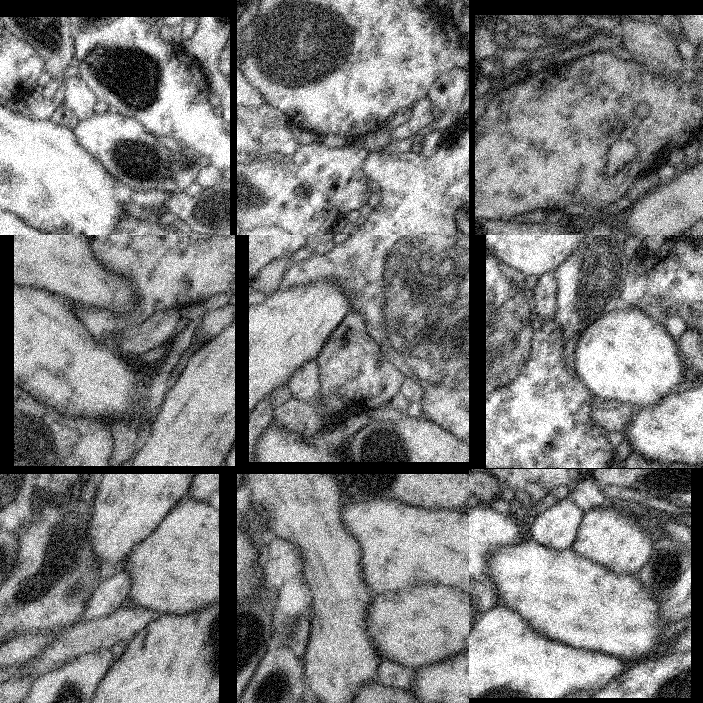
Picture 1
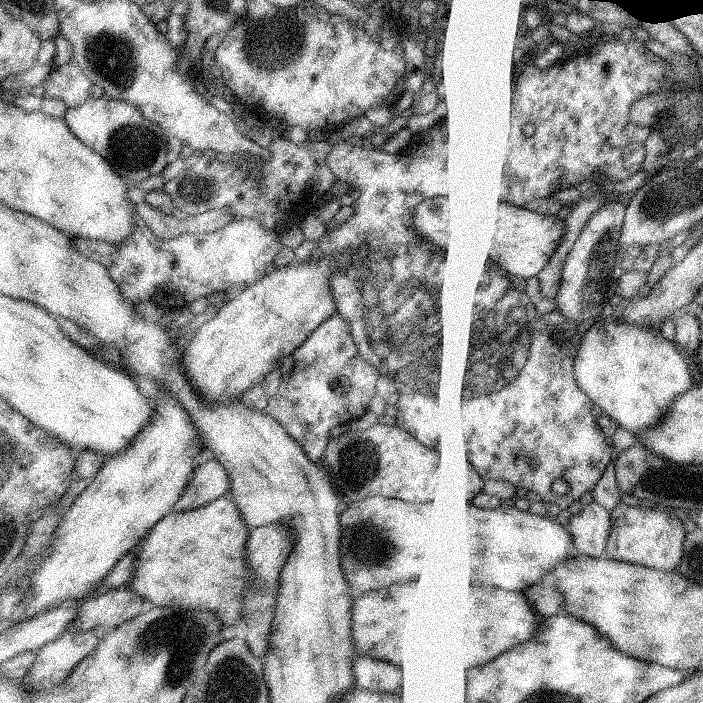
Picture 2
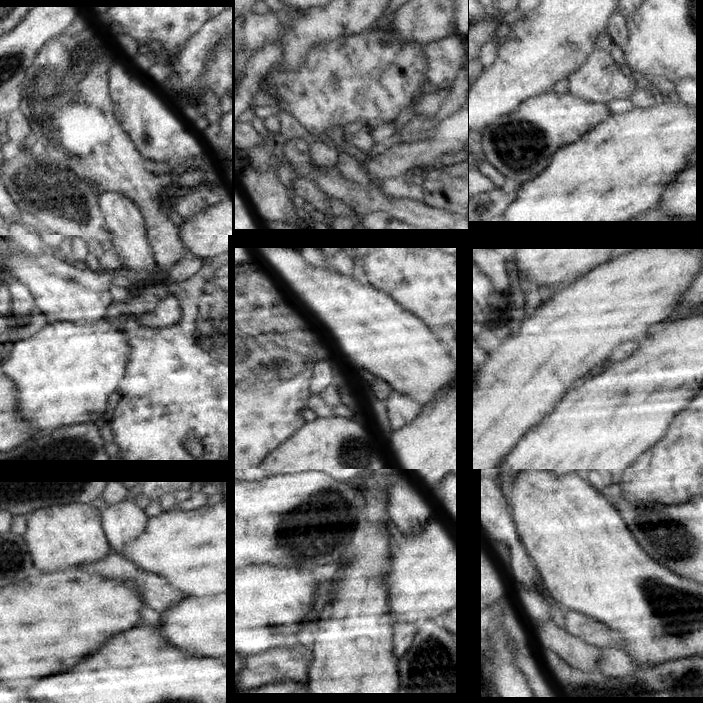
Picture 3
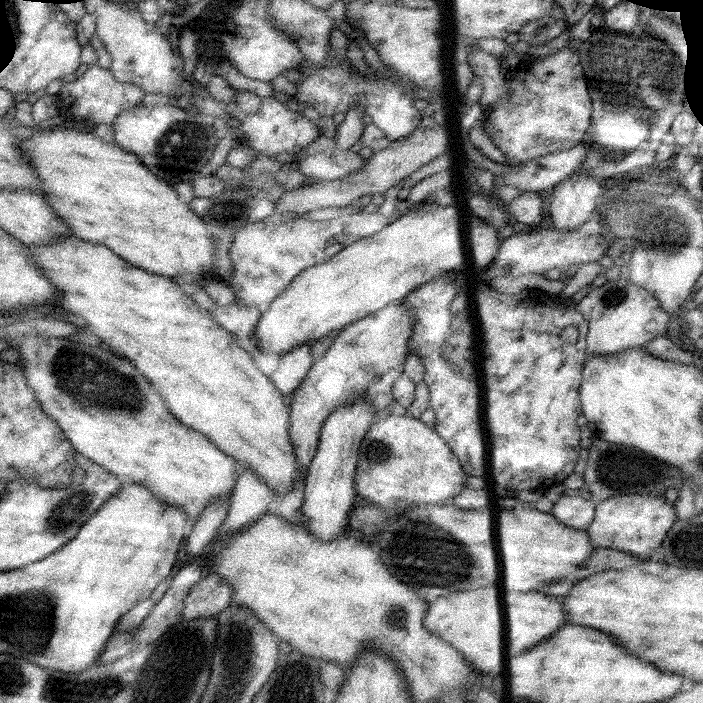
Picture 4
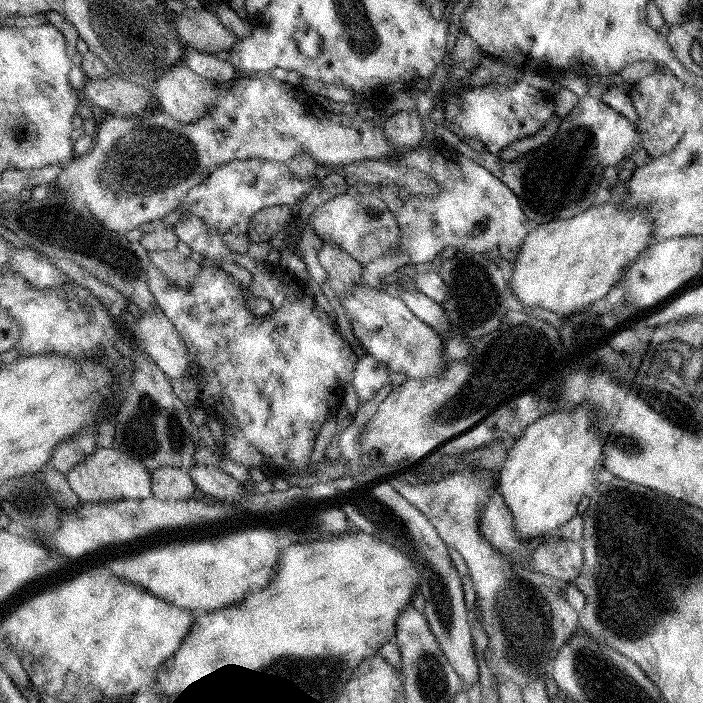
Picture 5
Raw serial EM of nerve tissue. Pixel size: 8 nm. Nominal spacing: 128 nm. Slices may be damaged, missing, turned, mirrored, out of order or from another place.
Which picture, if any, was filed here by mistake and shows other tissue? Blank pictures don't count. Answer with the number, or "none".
none

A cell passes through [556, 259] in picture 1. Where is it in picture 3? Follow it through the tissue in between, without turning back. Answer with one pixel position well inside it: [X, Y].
[360, 327]

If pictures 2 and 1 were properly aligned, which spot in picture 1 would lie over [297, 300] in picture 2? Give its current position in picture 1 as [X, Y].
[328, 294]

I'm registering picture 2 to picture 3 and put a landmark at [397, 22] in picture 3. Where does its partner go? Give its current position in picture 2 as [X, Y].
[264, 17]

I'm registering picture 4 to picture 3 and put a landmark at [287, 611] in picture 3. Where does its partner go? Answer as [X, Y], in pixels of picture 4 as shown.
[436, 632]

